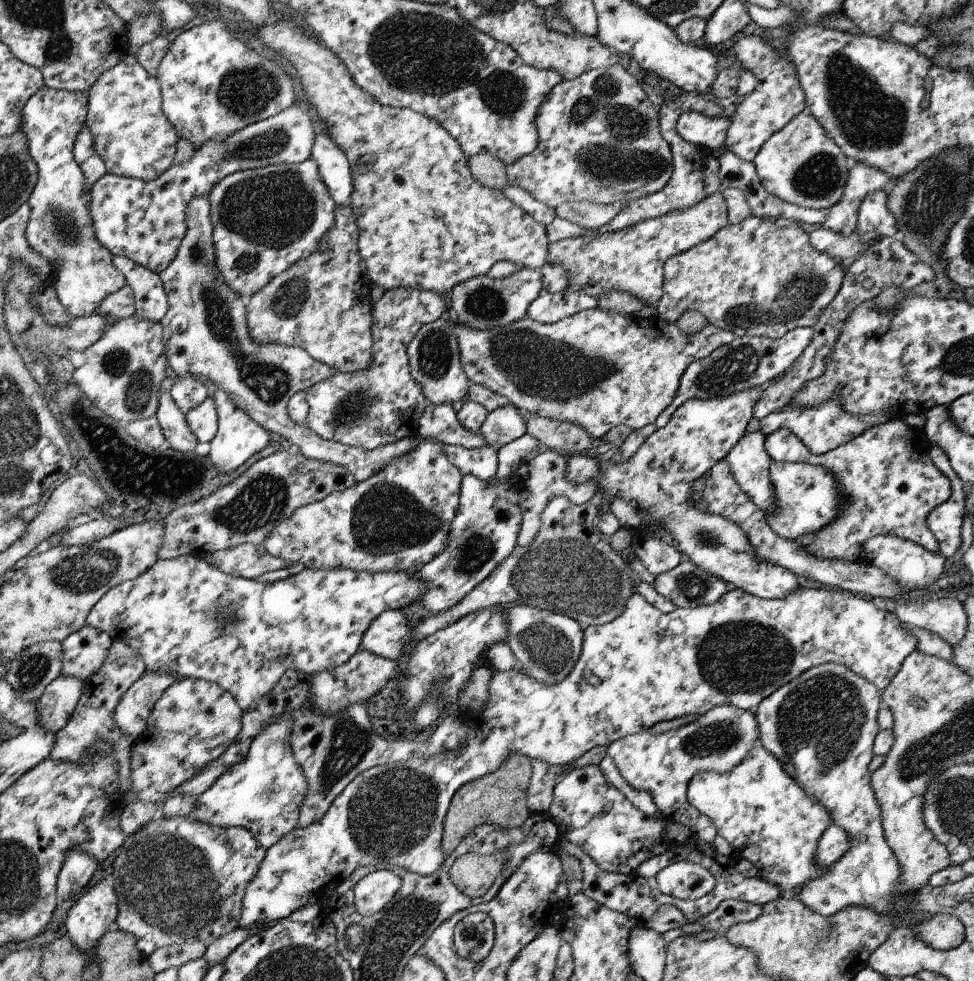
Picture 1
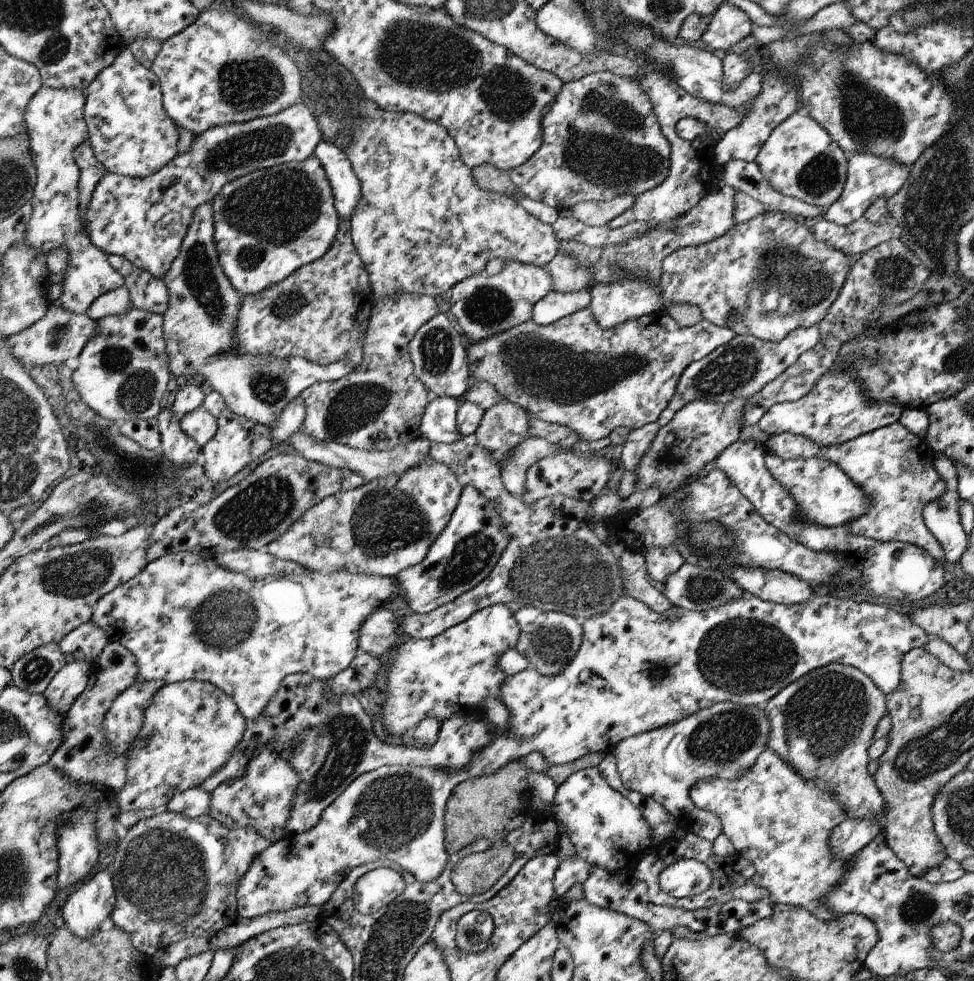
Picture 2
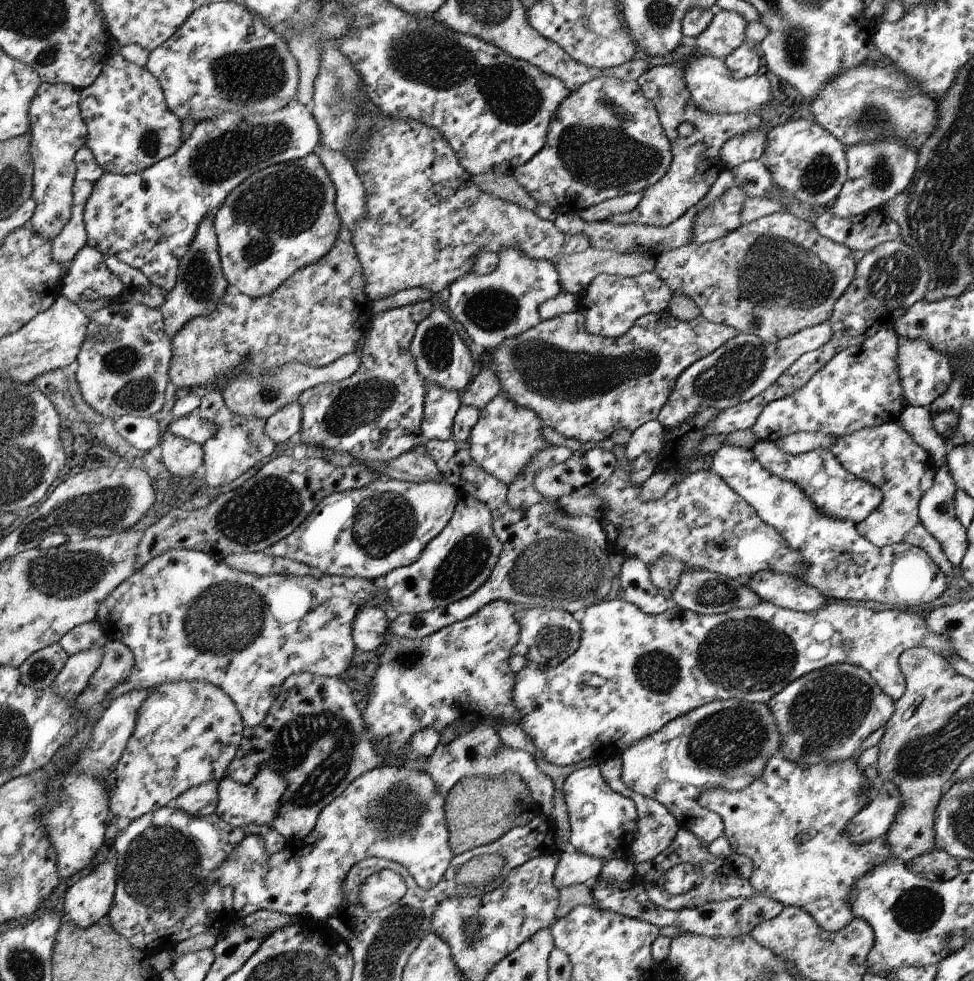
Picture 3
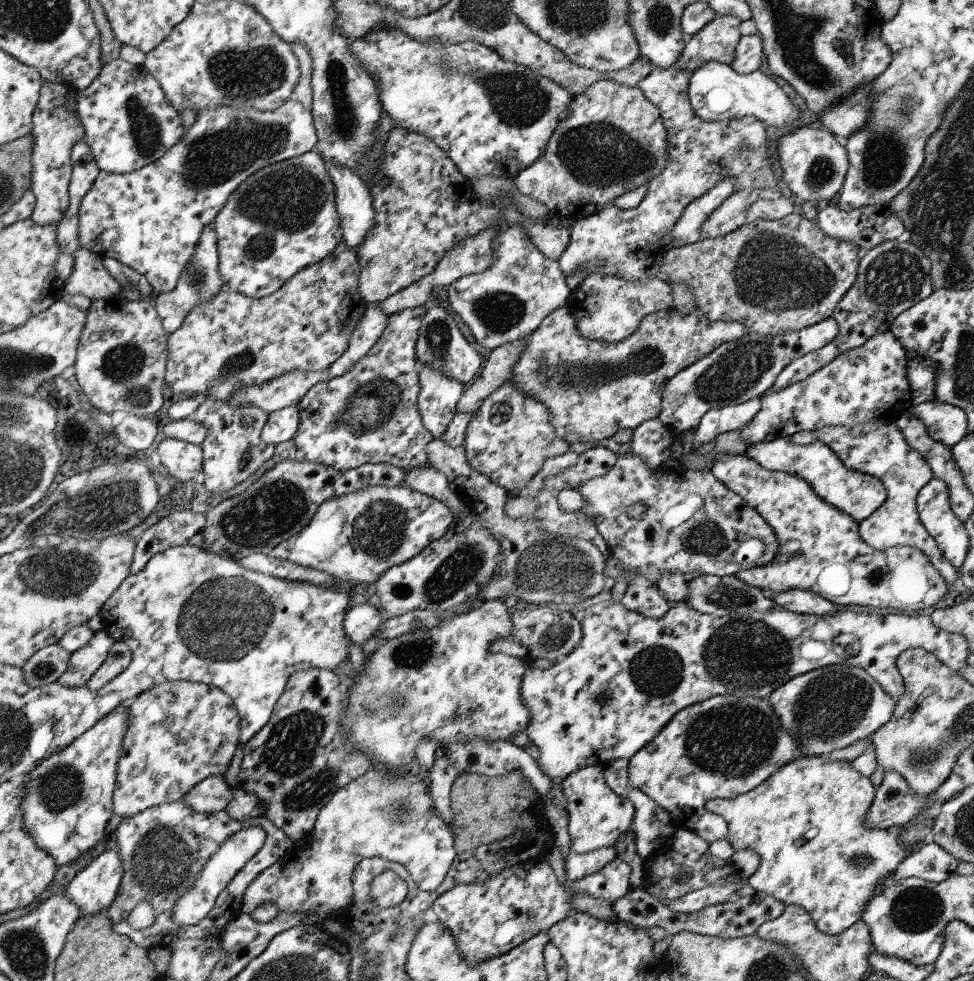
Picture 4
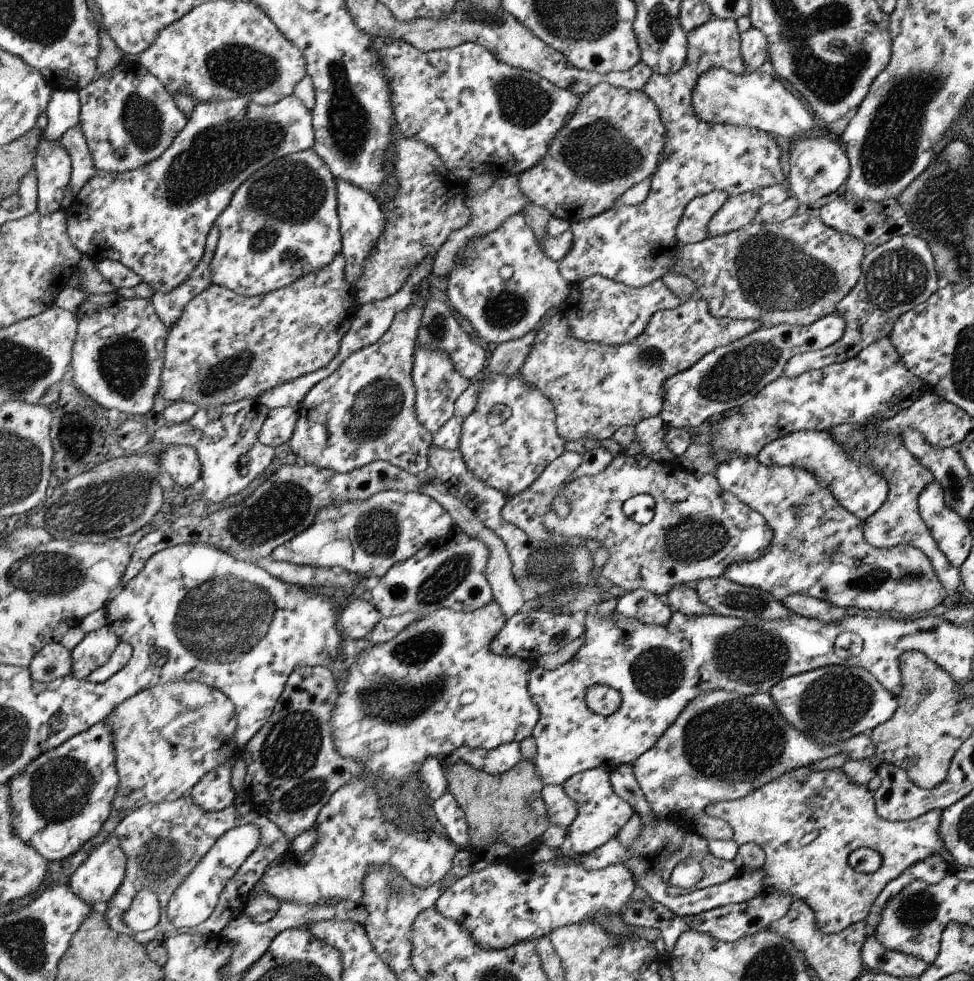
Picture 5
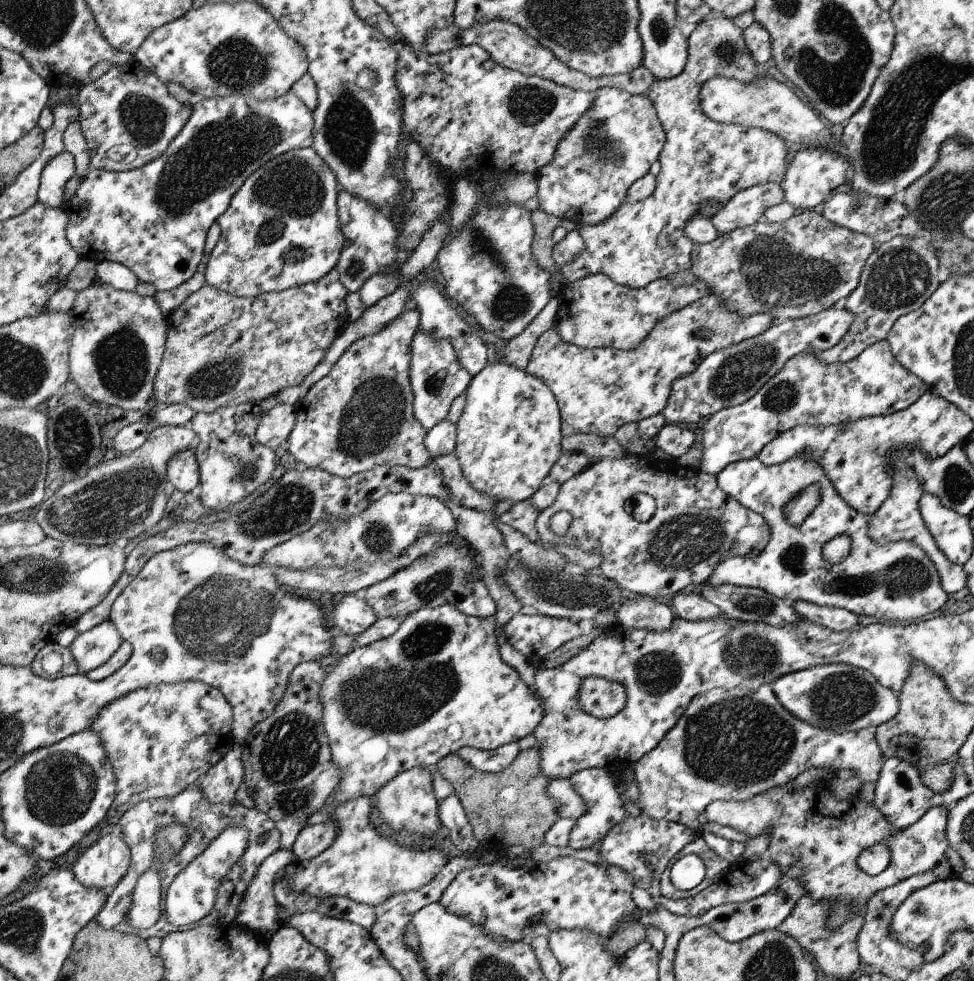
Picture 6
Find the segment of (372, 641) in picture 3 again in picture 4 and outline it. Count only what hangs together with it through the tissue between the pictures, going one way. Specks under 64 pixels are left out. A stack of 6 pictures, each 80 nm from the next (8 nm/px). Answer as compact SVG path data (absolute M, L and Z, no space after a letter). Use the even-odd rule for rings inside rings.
M368 602L356 605L347 613L344 625L351 642L357 646L365 644L369 638L378 636L380 627L383 626L382 612Z

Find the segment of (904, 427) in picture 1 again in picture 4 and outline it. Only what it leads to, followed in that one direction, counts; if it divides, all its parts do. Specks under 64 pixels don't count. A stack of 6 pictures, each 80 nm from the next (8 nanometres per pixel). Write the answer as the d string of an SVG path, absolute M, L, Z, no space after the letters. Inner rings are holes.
M869 421L852 427L826 426L811 432L799 431L788 439L794 445L808 445L815 441L823 443L838 455L847 470L872 476L882 483L886 489L886 500L865 521L858 523L858 533L870 547L875 550L895 545L915 547L926 554L947 585L955 580L958 569L943 556L935 539L927 534L926 527L918 519L917 496L933 480L931 469L921 454L905 442L895 423Z

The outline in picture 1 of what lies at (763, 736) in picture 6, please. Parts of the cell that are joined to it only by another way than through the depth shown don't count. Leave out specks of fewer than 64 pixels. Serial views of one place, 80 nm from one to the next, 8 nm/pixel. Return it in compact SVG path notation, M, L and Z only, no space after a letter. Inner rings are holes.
M729 704L717 705L703 715L699 715L694 721L675 730L671 729L658 735L651 734L651 732L645 730L620 738L607 747L606 754L613 759L619 774L632 787L646 792L651 797L656 812L666 822L675 821L682 824L690 830L691 835L699 842L711 843L717 834L717 830L710 818L695 810L695 807L692 807L686 798L686 789L689 788L689 781L695 777L695 774L703 771L729 772L735 765L738 765L747 757L747 754L753 749L753 744L757 743L757 738L759 738L759 730L755 714Z

